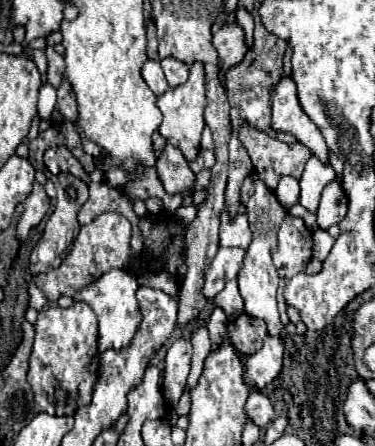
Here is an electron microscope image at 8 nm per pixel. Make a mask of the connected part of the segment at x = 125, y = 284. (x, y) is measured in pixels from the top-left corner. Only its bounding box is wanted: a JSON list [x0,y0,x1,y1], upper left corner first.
[75,269,139,349]

